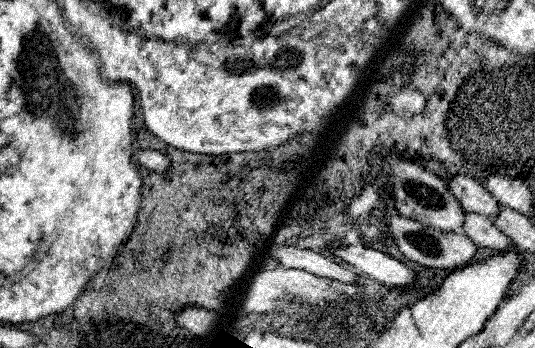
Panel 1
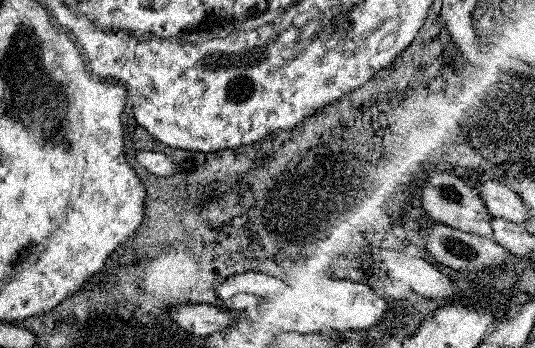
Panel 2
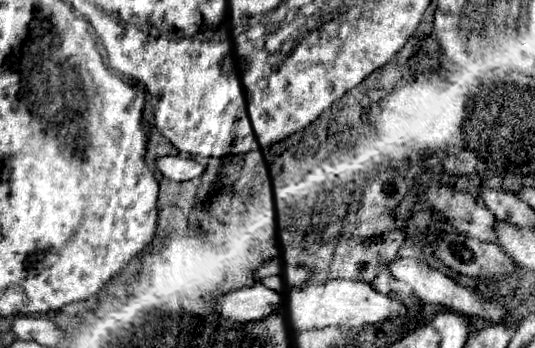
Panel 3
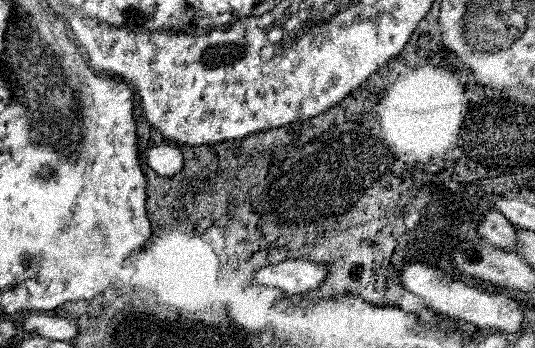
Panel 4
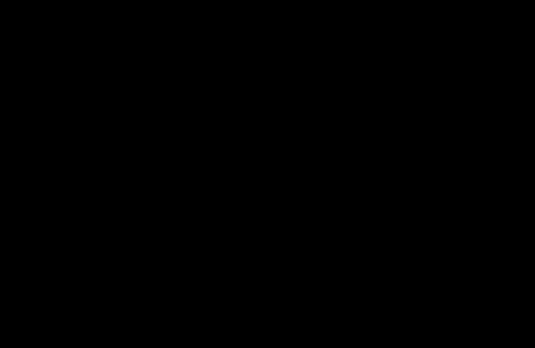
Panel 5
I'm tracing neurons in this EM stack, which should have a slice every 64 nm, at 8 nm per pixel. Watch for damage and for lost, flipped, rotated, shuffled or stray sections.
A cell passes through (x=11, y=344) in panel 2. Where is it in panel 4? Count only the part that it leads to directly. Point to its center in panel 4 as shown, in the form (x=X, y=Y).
(x=51, y=328)

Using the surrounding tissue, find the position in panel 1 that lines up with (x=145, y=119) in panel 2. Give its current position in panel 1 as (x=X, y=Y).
(x=158, y=124)

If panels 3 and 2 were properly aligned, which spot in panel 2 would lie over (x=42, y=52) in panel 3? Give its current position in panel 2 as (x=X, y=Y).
(x=29, y=63)

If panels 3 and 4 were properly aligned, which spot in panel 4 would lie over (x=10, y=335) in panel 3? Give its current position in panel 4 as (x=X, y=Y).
(x=10, y=332)

